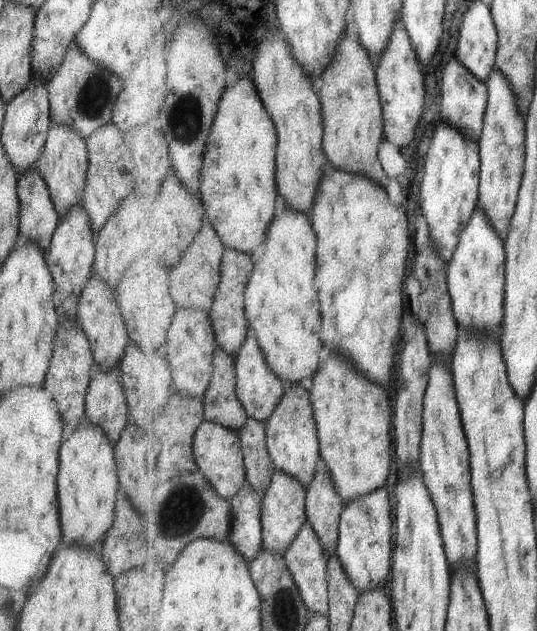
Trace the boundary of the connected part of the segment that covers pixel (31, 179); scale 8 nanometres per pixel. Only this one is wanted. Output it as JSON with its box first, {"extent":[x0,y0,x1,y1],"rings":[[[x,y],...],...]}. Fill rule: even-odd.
{"extent":[16,167,59,253],"rings":[[[31,167],[24,174],[20,174],[17,178],[16,193],[19,201],[19,235],[35,244],[46,253],[49,246],[53,231],[55,230],[59,217],[53,208],[53,203],[50,201],[46,184],[41,180],[41,177],[36,170]]]}

